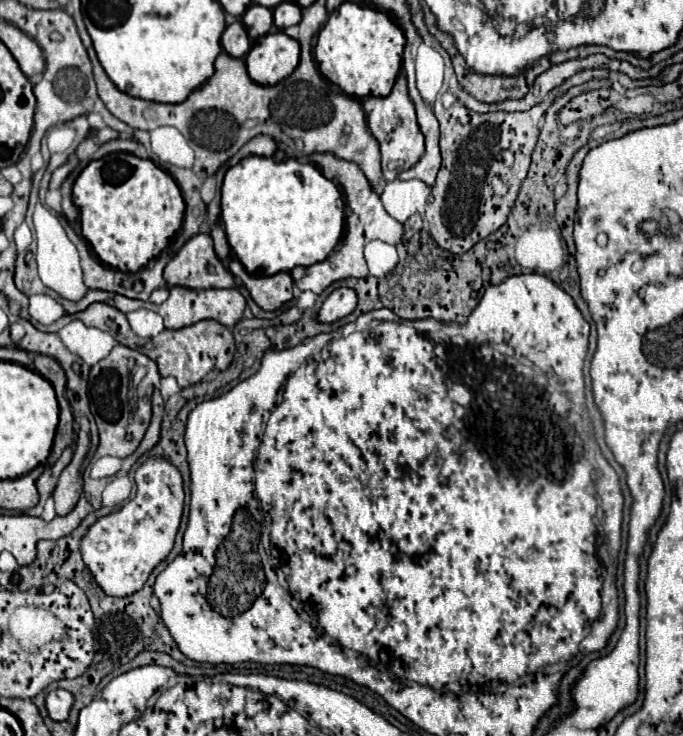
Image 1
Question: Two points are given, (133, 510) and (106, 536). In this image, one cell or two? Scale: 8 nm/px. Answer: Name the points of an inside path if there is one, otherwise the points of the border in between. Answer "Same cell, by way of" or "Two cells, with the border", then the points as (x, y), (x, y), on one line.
Same cell, by way of (113, 532)

